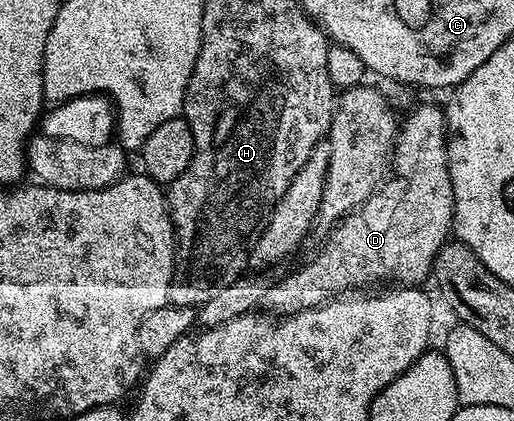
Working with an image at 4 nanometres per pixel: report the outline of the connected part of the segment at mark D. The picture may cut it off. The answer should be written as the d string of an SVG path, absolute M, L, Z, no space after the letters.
M420 105L405 121L403 118L396 135L396 145L392 149L390 169L391 176L372 194L372 198L336 222L312 261L294 270L289 277L269 284L259 304L265 314L277 318L289 317L292 313L324 305L349 291L368 291L389 283L400 287L420 287L425 284L424 280L427 282L431 278L438 251L449 244L454 229L452 212L456 209L448 166L448 119L441 106L439 109L436 105Z

